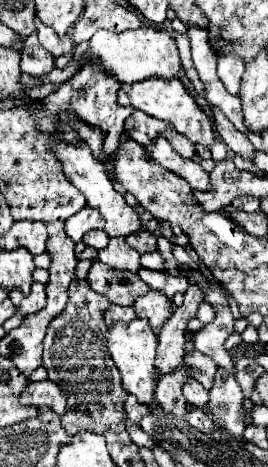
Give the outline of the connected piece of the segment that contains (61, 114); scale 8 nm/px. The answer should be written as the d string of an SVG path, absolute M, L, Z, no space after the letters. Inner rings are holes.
M87 64L73 80L69 80L67 84L63 84L61 88L57 88L55 92L51 92L47 98L41 100L43 108L47 108L47 112L55 112L55 120L59 120L59 132L63 132L63 140L67 138L75 138L77 132L71 124L67 124L67 112L71 112L71 116L79 116L79 120L83 120L83 124L91 124L91 128L99 128L103 132L103 152L113 154L117 144L119 144L119 136L125 132L125 120L133 114L131 106L119 106L117 104L117 92L119 92L121 84L107 76L103 72L103 68L99 64Z

